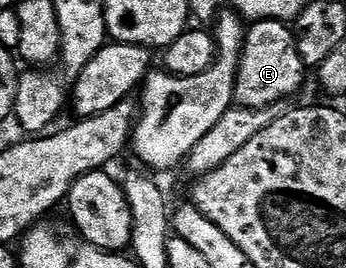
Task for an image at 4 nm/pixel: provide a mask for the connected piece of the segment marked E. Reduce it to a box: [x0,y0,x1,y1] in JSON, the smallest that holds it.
[234,19,308,109]

